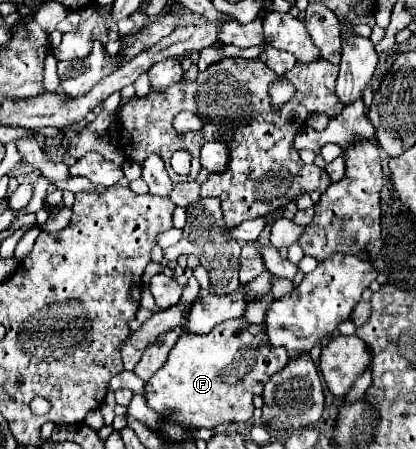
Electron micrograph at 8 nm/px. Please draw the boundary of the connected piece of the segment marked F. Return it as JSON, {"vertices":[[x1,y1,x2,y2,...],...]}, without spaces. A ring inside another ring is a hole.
{"vertices":[[243,318,217,324,213,332,193,336,183,332,169,352,165,366,145,384,147,404,159,414,173,408,183,428,217,428,231,422,249,422,253,396,263,394,265,382,287,364,285,348,275,348,265,336,265,324,249,324]]}

